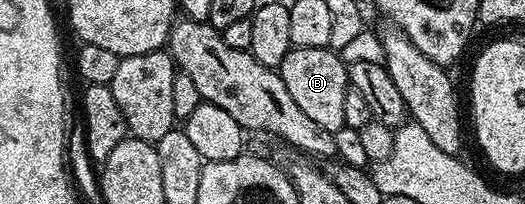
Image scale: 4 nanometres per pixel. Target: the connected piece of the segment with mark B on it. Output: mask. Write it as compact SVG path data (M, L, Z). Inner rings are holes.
M293 47L282 59L278 67L282 83L286 83L286 91L294 98L294 103L316 120L326 131L337 133L344 126L342 103L346 100L346 91L350 88L348 83L348 66L339 52L331 48Z

